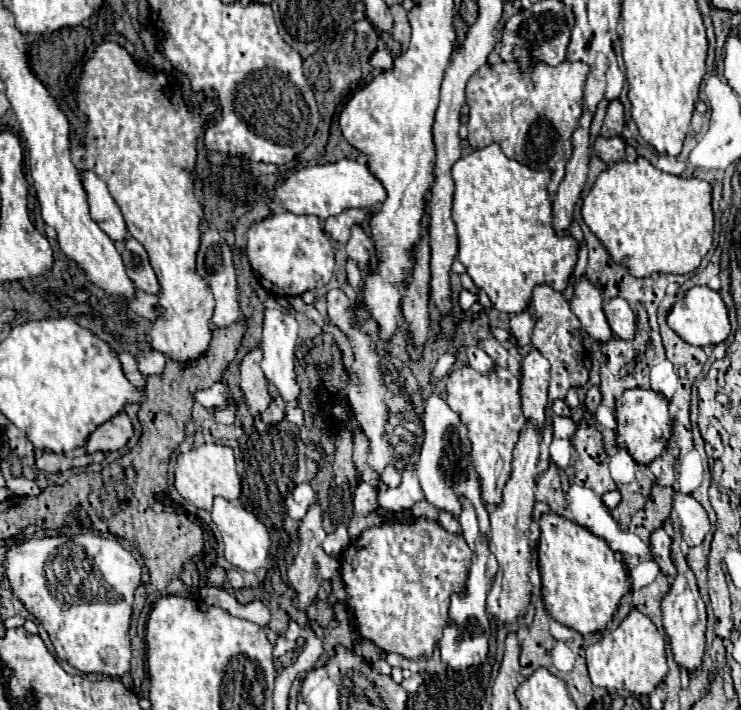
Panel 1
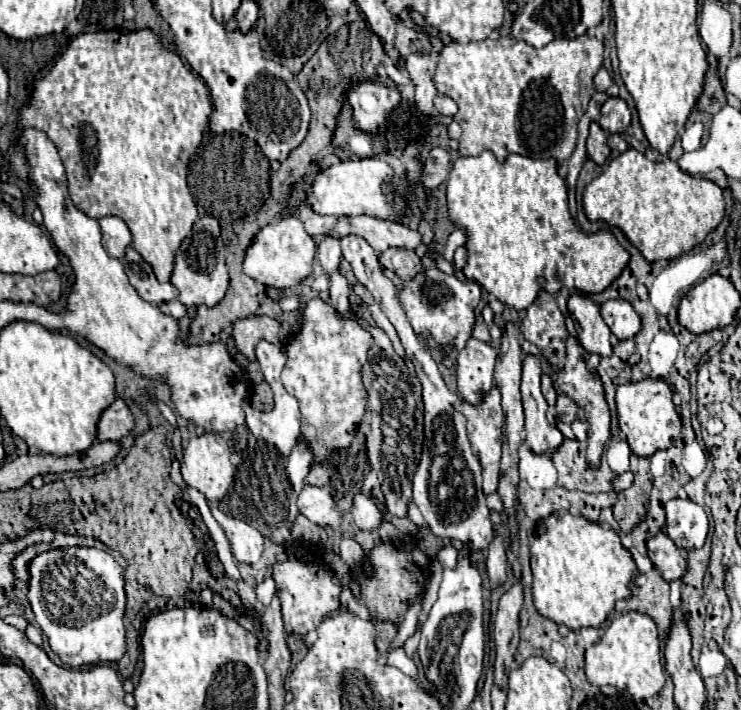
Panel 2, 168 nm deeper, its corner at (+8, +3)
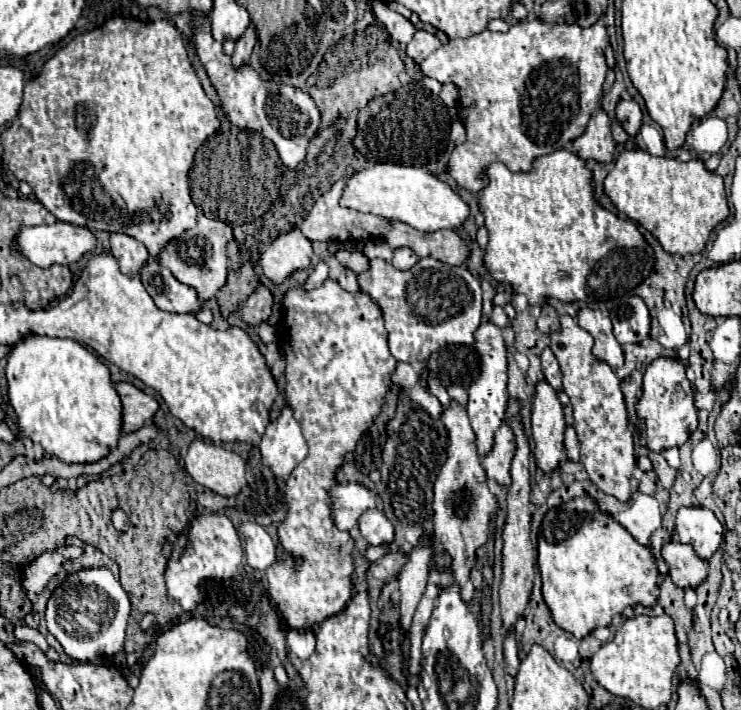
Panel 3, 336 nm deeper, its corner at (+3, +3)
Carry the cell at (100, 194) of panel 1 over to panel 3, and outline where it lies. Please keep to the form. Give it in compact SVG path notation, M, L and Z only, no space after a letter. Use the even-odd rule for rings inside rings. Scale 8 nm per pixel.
M112 233L110 235L110 251L118 259L120 269L126 275L136 275L138 269L148 259L146 247L140 241L136 241L134 237L128 237L126 233Z

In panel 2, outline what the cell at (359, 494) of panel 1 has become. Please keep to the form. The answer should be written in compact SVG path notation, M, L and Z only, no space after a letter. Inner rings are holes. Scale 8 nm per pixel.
M355 495L353 499L353 519L355 519L355 525L361 529L361 531L375 531L379 529L379 525L383 523L383 515L381 511L377 509L377 505L365 497L365 495Z

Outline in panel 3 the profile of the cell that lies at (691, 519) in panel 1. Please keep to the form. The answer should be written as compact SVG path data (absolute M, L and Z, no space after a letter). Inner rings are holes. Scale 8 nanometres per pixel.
M680 507L676 515L676 535L680 543L692 545L700 559L708 559L720 547L724 529L710 509Z

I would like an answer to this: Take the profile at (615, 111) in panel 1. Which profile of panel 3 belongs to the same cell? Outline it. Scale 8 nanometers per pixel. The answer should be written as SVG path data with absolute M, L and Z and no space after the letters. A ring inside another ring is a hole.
M622 99L618 101L616 105L616 121L620 121L622 129L628 133L628 135L636 135L640 131L640 125L642 125L642 111L640 111L640 105L634 101L634 99Z

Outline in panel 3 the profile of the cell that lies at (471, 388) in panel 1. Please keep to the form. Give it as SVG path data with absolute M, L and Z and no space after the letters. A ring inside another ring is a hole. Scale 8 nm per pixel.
M504 423L494 437L494 445L488 455L482 457L482 467L490 481L496 481L498 485L510 485L510 461L514 457L516 443L514 433L508 423Z

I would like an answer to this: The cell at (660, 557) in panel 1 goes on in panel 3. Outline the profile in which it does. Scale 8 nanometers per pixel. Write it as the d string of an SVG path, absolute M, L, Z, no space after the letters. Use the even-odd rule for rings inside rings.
M670 541L662 547L662 557L670 567L670 579L682 589L700 585L708 575L706 561L700 559L690 545Z

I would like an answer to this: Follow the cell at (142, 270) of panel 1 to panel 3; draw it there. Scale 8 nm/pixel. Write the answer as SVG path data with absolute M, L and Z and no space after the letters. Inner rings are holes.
M148 259L146 265L140 269L142 285L146 287L148 295L154 303L170 313L196 313L200 309L200 301L196 291L172 277L164 265L156 259Z

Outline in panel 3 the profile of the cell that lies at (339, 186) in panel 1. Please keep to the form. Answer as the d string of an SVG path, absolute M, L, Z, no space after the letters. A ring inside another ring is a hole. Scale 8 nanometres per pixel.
M374 163L372 167L364 167L348 175L340 205L378 217L388 217L390 221L402 221L418 231L454 229L468 217L468 205L446 183L438 181L432 173L420 167L396 163Z

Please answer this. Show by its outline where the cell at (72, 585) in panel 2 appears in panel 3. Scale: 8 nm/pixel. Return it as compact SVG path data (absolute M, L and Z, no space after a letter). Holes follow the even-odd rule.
M90 567L70 573L64 583L52 591L46 605L48 631L62 645L64 653L80 663L120 653L124 649L128 617L130 599L108 567Z

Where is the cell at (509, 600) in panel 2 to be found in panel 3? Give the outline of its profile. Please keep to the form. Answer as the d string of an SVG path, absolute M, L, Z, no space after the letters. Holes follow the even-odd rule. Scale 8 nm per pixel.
M510 397L508 401L508 421L514 429L516 437L516 455L512 459L510 475L512 475L512 485L508 489L508 519L504 527L504 561L502 561L502 585L500 585L500 607L502 607L502 631L508 633L516 621L524 615L524 609L530 601L532 593L532 583L534 583L534 547L530 543L530 473L528 473L528 459L530 459L530 447L528 447L528 437L522 427L522 405L516 397Z

